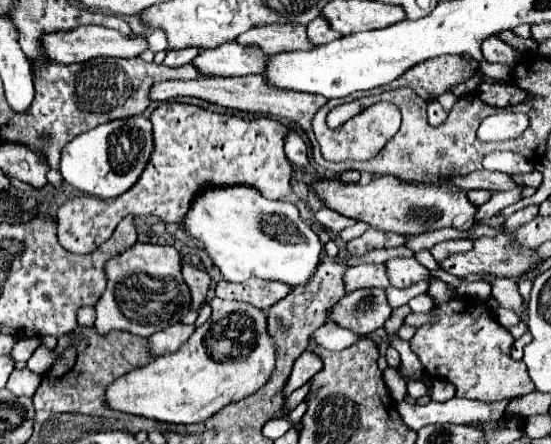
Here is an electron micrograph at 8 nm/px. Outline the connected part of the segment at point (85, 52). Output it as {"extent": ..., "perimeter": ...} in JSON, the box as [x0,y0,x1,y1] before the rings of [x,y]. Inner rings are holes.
{"extent":[41,26,147,64],"perimeter":[[[77,26],[73,30],[61,30],[41,36],[41,52],[59,64],[75,64],[85,62],[97,56],[115,56],[115,58],[135,58],[147,50],[147,40],[143,36],[121,36],[117,30],[109,30],[103,26]]]}

